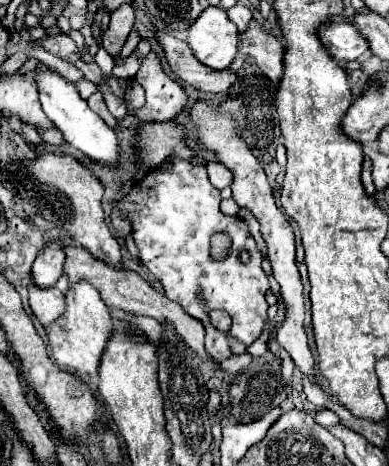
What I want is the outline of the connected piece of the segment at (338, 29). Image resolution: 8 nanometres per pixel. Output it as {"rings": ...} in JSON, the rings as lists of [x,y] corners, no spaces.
{"rings":[[[323,22],[317,34],[339,64],[345,64],[347,60],[357,60],[369,48],[367,40],[357,34],[355,26],[351,26],[349,22]]]}

